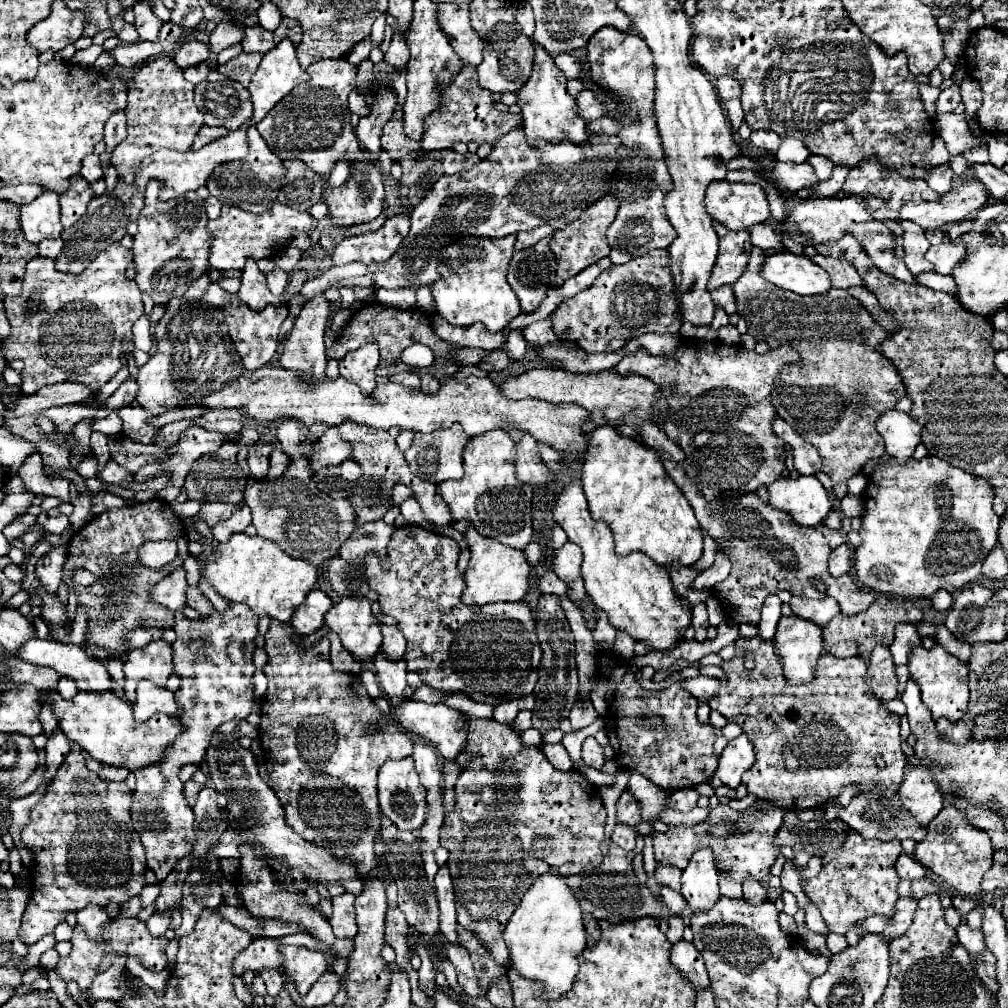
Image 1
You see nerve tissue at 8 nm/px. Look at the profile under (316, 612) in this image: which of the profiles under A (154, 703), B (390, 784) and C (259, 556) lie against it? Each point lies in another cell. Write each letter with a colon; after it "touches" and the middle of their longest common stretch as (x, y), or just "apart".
A: apart
B: apart
C: touches (304, 600)

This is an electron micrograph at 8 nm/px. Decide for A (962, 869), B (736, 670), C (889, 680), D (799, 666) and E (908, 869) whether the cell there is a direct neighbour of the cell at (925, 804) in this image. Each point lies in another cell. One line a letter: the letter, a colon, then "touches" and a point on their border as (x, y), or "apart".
A: touches (936, 815)
B: touches (900, 782)
C: apart
D: apart
E: apart

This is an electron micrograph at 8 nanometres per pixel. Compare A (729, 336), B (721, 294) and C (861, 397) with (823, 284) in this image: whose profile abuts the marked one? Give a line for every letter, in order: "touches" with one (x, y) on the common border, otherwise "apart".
A: apart
B: apart
C: touches (768, 280)

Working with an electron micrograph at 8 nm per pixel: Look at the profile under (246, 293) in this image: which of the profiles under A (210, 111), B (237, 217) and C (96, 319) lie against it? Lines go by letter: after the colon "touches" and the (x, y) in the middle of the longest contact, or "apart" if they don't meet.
A: apart
B: touches (247, 259)
C: apart

